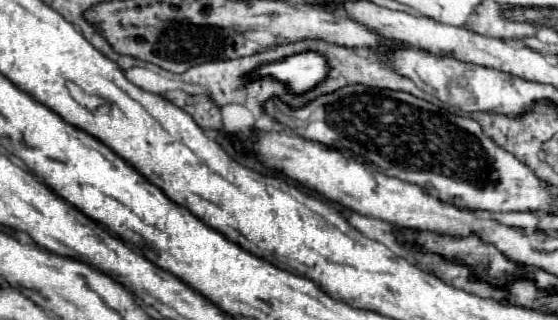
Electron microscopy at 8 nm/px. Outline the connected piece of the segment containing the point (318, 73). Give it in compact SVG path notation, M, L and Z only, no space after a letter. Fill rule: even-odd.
M303 52L297 56L289 56L285 60L263 64L253 72L253 78L259 76L275 76L277 80L285 82L293 94L301 94L317 86L327 78L329 66L325 58L317 52Z

